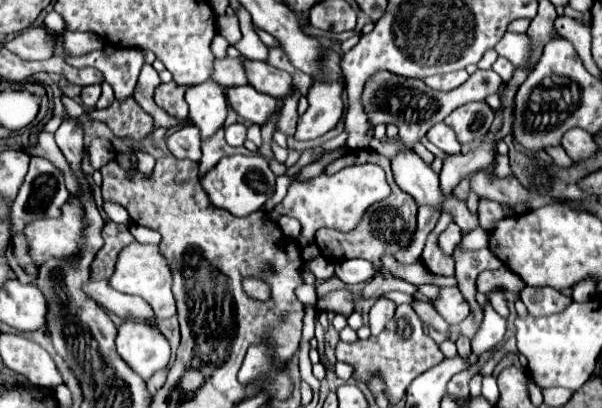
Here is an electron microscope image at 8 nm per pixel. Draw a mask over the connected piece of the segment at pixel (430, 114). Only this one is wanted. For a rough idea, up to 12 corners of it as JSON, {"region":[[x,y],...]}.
{"region":[[478,69],[450,93],[380,71],[362,103],[374,125],[398,125],[414,147],[456,107],[502,79]]}

